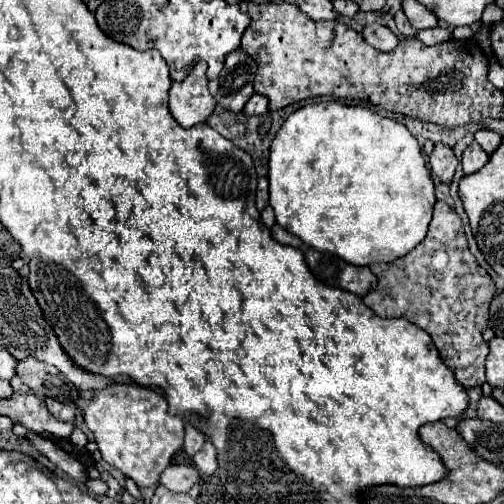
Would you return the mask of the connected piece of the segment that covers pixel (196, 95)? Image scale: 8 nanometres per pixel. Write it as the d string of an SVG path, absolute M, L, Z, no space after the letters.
M198 62L194 70L182 82L174 82L170 88L170 114L174 120L184 126L192 128L194 124L206 122L208 116L216 108L214 96L206 88L206 64Z

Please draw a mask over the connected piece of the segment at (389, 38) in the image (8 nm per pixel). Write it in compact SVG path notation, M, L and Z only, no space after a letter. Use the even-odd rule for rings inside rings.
M378 22L364 26L362 36L372 48L378 48L378 50L384 50L384 52L392 50L398 44L398 38L390 32L390 28L386 28L386 26L378 24Z

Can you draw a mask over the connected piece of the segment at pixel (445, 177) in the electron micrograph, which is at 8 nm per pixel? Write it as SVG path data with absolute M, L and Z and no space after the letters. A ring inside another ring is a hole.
M438 142L430 154L430 168L432 174L438 176L442 182L450 182L454 176L454 170L458 166L458 160L448 144Z

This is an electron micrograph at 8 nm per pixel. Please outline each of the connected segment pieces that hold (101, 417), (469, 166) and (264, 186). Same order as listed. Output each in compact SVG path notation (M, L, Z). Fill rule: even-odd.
M136 384L82 390L78 392L76 406L82 410L86 426L94 432L104 462L118 468L126 478L132 478L140 488L158 484L160 472L182 448L184 420L168 414L166 400L154 390Z
M472 142L464 154L462 154L462 168L464 168L464 174L474 174L478 172L486 162L488 162L488 154L480 148L478 142Z
M258 178L258 190L256 190L256 206L258 210L264 210L268 204L268 178Z

